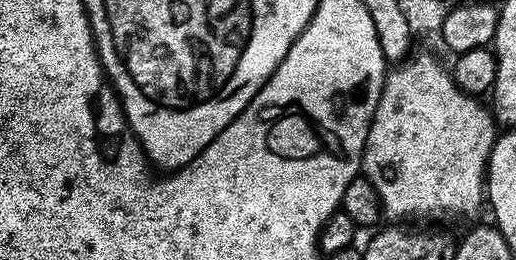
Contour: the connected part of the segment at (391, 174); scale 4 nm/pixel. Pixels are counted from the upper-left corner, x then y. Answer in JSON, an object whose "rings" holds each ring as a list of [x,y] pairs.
{"rings":[[[417,51],[411,58],[405,58],[395,65],[396,68],[384,77],[384,89],[378,98],[378,106],[374,110],[374,118],[370,122],[368,137],[364,143],[364,159],[362,161],[363,175],[374,186],[374,190],[380,199],[380,206],[385,217],[389,221],[404,222],[407,216],[433,216],[440,220],[444,212],[448,216],[472,216],[479,210],[480,204],[486,200],[486,173],[488,170],[488,155],[492,153],[492,146],[498,135],[498,125],[489,109],[480,105],[481,101],[474,96],[468,96],[461,88],[452,81],[452,73],[447,67],[444,68],[428,52]]]}

